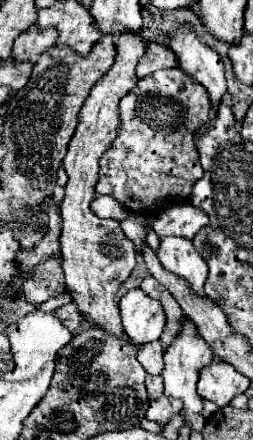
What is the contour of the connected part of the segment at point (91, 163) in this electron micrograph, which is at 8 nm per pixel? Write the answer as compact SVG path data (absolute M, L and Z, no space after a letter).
M122 32L116 40L116 60L114 66L104 74L104 78L92 88L80 110L80 124L70 140L68 154L62 162L68 184L66 196L62 200L62 270L66 274L66 288L70 290L80 312L102 326L106 332L122 336L120 310L114 300L118 286L130 276L136 266L136 248L130 238L126 238L120 228L120 220L98 218L90 204L96 198L96 180L100 172L100 156L112 146L120 130L120 98L126 96L138 82L136 64L146 52L146 42L138 32Z

